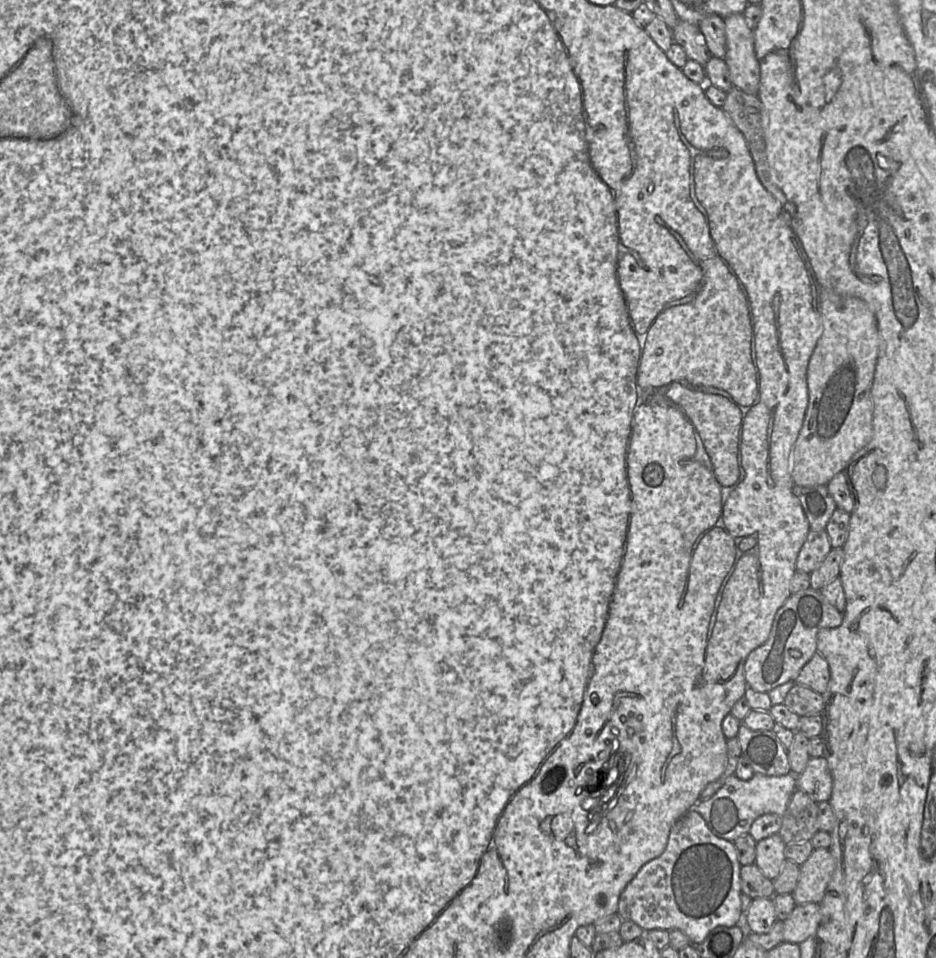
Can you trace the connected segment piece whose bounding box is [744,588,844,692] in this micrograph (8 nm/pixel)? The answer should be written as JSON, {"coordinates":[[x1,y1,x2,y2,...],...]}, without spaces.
{"coordinates":[[808,588,792,594,777,611,767,641,753,650,744,664,745,680,757,692,769,692,789,681,795,681,801,669,816,654,821,630,842,624,843,612,835,608,820,590]]}

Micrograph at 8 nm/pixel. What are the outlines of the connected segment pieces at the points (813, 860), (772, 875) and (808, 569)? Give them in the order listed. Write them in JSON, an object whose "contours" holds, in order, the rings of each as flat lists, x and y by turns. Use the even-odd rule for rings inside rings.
{"contours":[[[815,848,800,866,800,875,792,897,796,904,822,901,835,869,835,860,828,848]],[[778,834,757,841,754,864,768,879,774,880,779,875,786,860,785,848,786,844]],[[810,530,799,551,796,570,798,572,811,573,821,565,831,550,832,546,825,530]]]}

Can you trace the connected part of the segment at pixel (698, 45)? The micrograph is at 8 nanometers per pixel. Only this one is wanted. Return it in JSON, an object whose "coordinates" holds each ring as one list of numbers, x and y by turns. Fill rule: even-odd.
{"coordinates":[[679,20,671,31,674,42,685,50,688,59,705,66,711,58,711,54,706,46,705,37,698,26]]}

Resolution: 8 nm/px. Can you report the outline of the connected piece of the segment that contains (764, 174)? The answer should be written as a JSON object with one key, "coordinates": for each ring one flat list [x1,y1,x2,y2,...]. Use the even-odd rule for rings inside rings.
{"coordinates":[[733,87,726,93,722,110,745,138,762,183,782,206,785,205,786,212,792,214,793,204,780,191,767,161,762,104,759,98]]}

